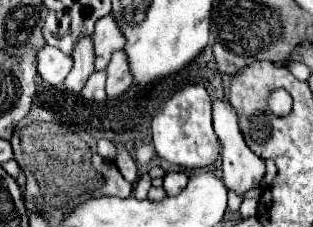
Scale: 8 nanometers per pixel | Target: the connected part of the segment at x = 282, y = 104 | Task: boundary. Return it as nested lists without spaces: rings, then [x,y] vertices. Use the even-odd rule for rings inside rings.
[[[276,89],[268,97],[268,107],[274,115],[286,117],[292,111],[292,95],[286,89]]]

